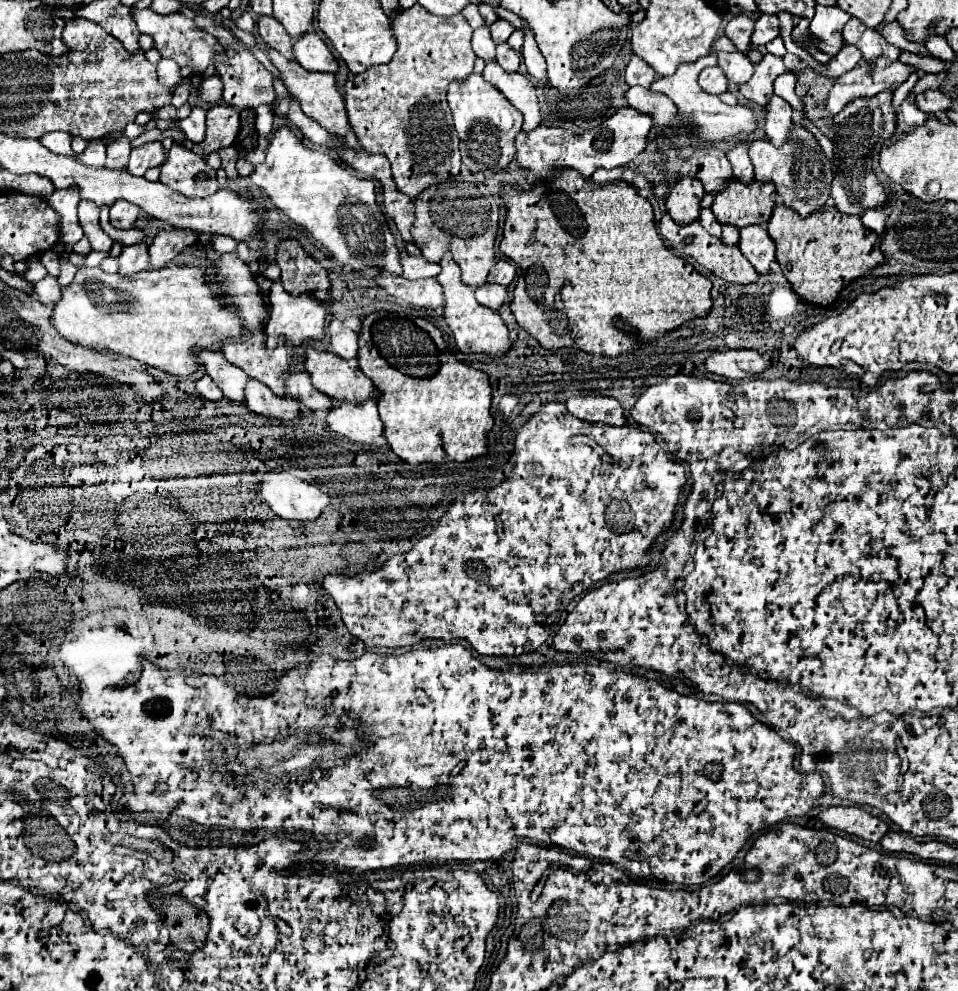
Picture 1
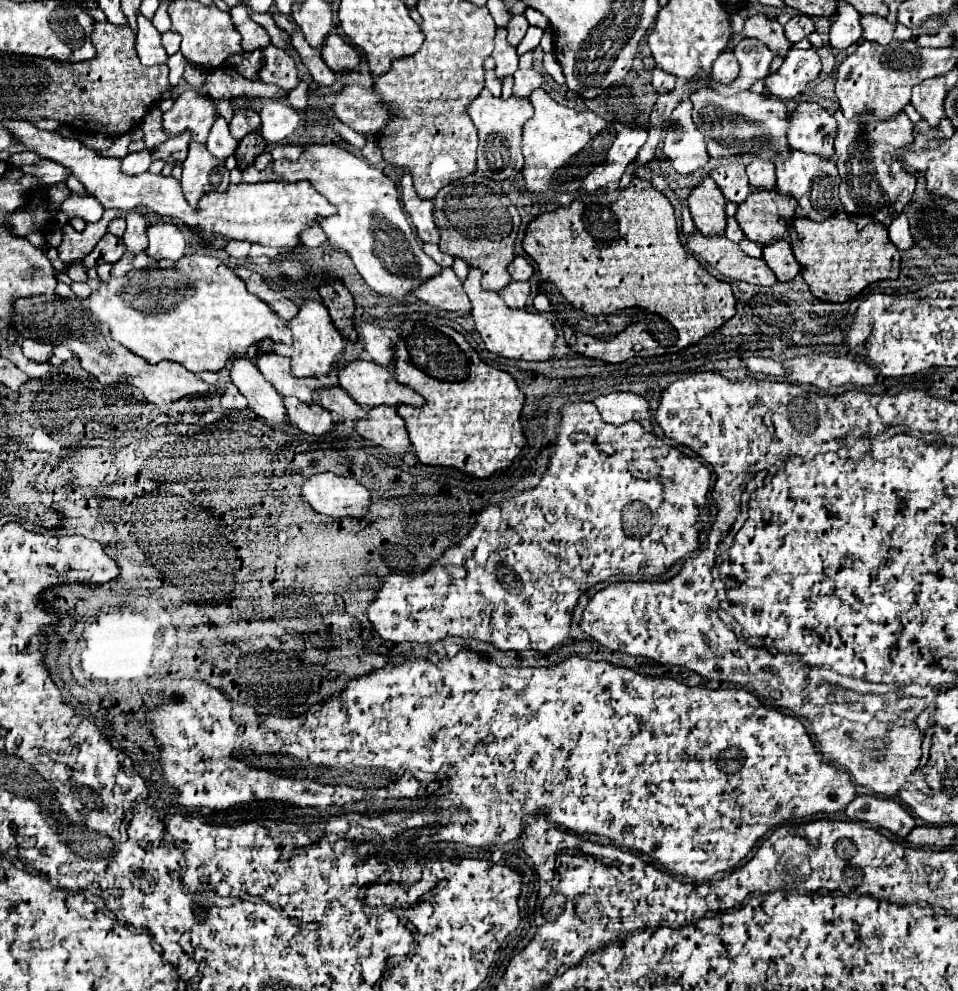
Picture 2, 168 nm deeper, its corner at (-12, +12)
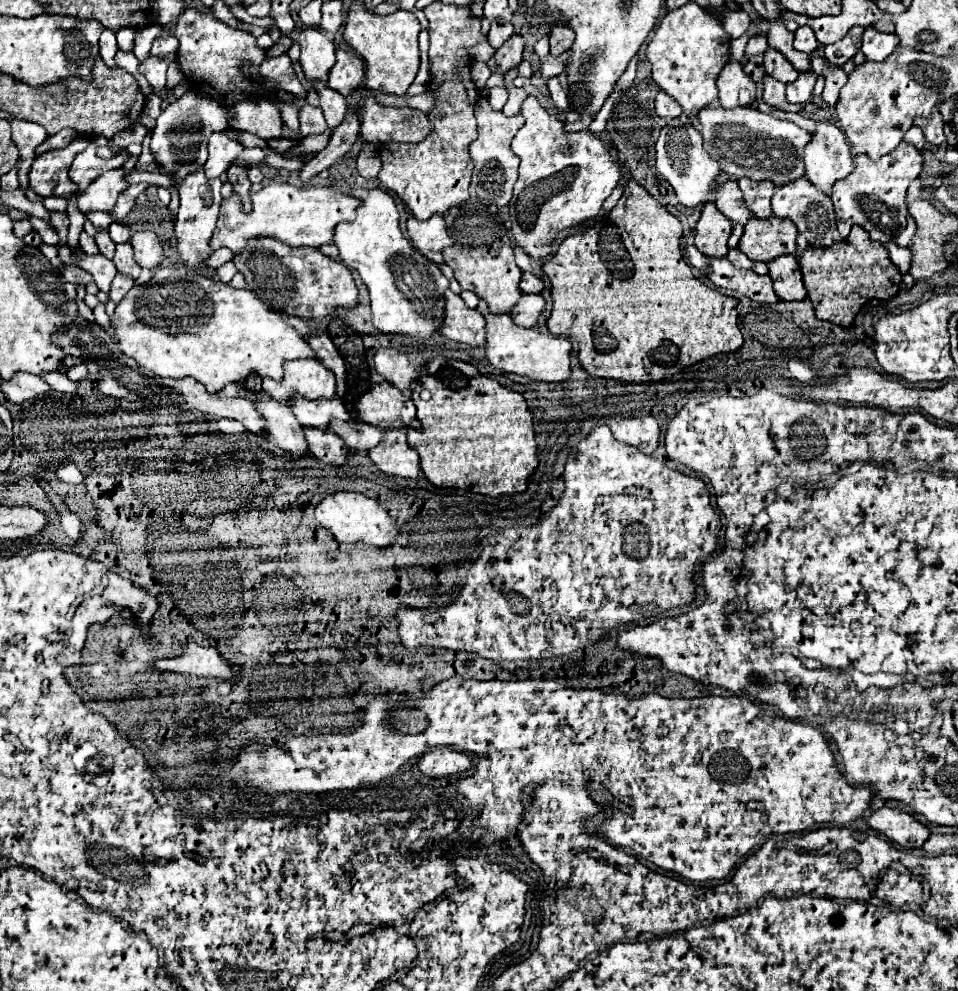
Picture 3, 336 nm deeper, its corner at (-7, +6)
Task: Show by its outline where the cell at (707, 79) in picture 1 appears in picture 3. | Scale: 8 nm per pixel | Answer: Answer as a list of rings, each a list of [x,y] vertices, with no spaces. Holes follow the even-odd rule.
[[[730,60],[722,68],[720,76],[716,78],[716,84],[718,84],[720,106],[724,106],[724,108],[750,106],[756,100],[756,84],[744,72],[740,62]]]

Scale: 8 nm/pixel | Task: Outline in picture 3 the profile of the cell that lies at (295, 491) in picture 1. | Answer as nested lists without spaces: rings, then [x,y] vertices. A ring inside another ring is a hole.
[[[336,492],[336,494],[324,496],[320,504],[316,504],[314,514],[318,524],[330,530],[338,542],[354,544],[362,540],[374,546],[390,546],[394,542],[394,536],[398,534],[396,520],[388,516],[388,512],[374,498],[368,498],[366,494],[360,494],[360,492]]]

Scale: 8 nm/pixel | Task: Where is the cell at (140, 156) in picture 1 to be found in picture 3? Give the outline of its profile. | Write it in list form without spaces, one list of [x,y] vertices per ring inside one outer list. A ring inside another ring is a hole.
[[[114,168],[104,172],[102,176],[98,176],[98,180],[94,180],[84,194],[78,198],[78,208],[82,212],[88,210],[102,210],[102,212],[112,212],[116,198],[130,186],[128,184],[128,170],[122,168]]]

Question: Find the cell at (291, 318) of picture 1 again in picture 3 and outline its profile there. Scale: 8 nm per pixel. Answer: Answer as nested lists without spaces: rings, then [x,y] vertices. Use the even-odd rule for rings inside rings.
[[[316,356],[300,358],[300,360],[286,360],[282,380],[274,382],[274,380],[264,378],[262,388],[266,394],[270,394],[272,398],[284,404],[288,404],[288,398],[292,394],[300,394],[308,400],[332,398],[336,392],[336,376]]]

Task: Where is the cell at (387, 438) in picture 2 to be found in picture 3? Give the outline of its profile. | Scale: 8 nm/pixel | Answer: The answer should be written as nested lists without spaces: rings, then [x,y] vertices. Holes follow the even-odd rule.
[[[386,428],[384,440],[368,450],[370,460],[378,466],[380,472],[402,478],[420,478],[418,454],[406,442],[404,428]]]

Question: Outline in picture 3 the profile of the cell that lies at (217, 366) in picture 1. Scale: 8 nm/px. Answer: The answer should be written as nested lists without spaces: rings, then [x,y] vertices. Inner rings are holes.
[[[254,400],[256,410],[264,416],[266,428],[264,432],[276,442],[278,448],[288,450],[296,456],[304,456],[308,452],[308,444],[302,434],[302,426],[292,414],[292,410],[286,404],[280,404],[278,400]]]

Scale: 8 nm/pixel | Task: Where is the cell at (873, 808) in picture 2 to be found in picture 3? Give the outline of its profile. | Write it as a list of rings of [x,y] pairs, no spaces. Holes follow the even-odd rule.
[[[886,806],[880,810],[870,810],[864,820],[870,828],[882,832],[902,848],[922,848],[924,840],[930,836],[928,828],[914,820],[910,814]]]

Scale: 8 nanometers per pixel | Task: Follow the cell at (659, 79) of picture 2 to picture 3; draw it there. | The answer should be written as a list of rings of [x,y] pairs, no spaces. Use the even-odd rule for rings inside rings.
[[[664,90],[658,92],[654,104],[656,104],[658,116],[662,116],[662,118],[678,118],[682,114],[680,104],[676,104],[676,100],[672,100],[672,96],[668,96]]]

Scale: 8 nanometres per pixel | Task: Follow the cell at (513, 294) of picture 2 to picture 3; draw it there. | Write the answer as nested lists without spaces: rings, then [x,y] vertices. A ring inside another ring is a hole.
[[[522,294],[516,308],[510,312],[510,316],[518,326],[534,328],[538,314],[544,310],[544,306],[546,306],[546,302],[540,294]]]

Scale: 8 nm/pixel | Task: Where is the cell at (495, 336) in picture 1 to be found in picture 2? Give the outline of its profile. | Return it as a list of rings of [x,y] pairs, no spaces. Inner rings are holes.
[[[469,270],[469,278],[465,282],[465,292],[473,306],[473,320],[479,336],[483,338],[489,352],[499,354],[503,358],[513,360],[529,360],[529,362],[545,362],[555,356],[555,326],[545,314],[533,314],[527,310],[511,310],[497,292],[489,292],[481,288],[481,272]]]

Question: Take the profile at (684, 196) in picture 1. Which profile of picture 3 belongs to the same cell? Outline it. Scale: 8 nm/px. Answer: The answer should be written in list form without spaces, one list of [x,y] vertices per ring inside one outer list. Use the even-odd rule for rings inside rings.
[[[704,204],[694,228],[694,244],[704,256],[726,256],[732,222],[718,212],[716,204]]]

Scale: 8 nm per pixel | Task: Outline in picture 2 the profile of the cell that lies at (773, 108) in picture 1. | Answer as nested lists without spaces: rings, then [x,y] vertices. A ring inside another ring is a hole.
[[[801,102],[797,110],[791,112],[789,144],[795,150],[831,160],[835,154],[833,140],[837,128],[837,120],[821,104]]]

